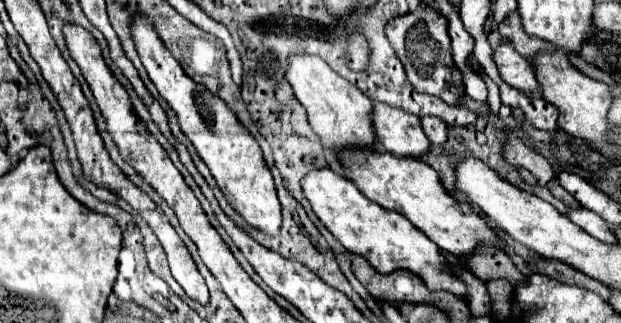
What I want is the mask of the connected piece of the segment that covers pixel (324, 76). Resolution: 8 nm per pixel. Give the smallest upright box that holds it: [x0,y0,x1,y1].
[285,53,373,151]

